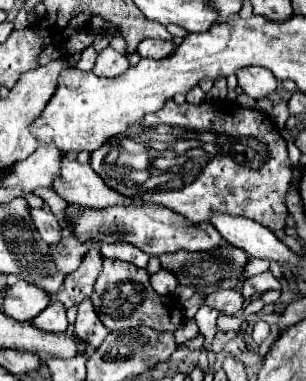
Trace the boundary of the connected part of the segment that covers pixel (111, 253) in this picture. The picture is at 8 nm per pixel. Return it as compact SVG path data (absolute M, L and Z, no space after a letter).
M102 243L100 245L102 257L106 259L122 259L122 261L130 261L136 267L146 267L150 255L146 255L142 249L130 245L130 243Z

